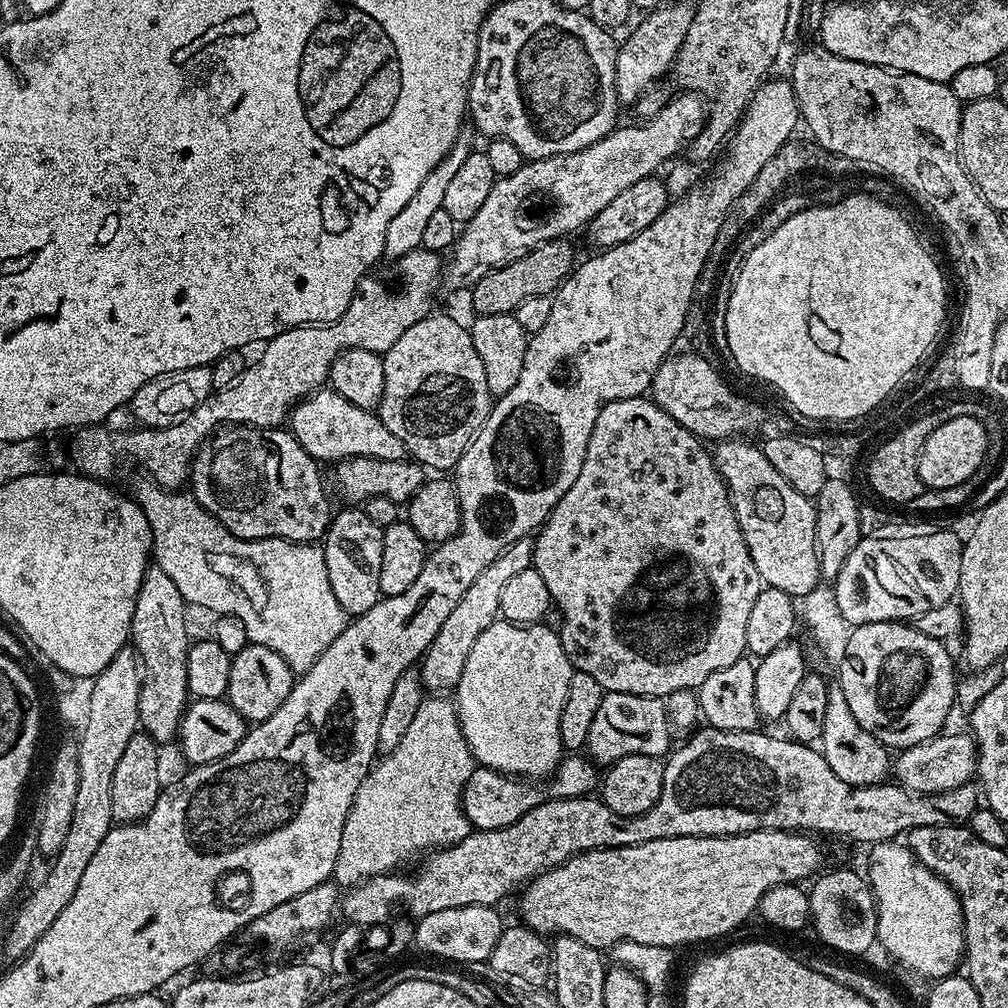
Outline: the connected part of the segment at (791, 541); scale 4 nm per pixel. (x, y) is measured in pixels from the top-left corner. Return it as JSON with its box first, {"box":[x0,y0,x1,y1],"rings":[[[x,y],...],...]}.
{"box":[714,438,822,598],"rings":[[[744,438],[719,441],[714,448],[716,469],[728,487],[732,509],[761,581],[767,587],[786,590],[786,594],[802,598],[822,580],[815,534],[816,509],[809,497],[798,494],[766,462],[763,447],[756,445],[755,448],[747,442]]]}

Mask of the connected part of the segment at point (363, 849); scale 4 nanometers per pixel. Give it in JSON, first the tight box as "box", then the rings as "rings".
{"box":[334,694,477,886],"rings":[[[440,694],[424,698],[402,742],[385,756],[380,756],[366,774],[362,786],[358,786],[358,794],[342,830],[342,846],[338,850],[334,873],[336,883],[341,886],[359,884],[371,876],[399,869],[411,856],[419,857],[429,850],[446,848],[466,838],[470,825],[464,814],[462,797],[470,774],[477,767],[470,746],[466,746],[455,703]]]}

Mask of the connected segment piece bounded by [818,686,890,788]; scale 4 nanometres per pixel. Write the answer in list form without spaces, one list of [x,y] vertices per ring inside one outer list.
[[[838,686],[828,689],[826,698],[826,719],[822,722],[822,734],[818,741],[819,751],[824,753],[826,762],[830,762],[830,770],[842,778],[842,782],[850,782],[850,786],[870,788],[875,784],[885,783],[890,776],[889,749],[881,744],[870,730],[862,730],[858,726],[858,718],[850,711],[846,703],[846,694]]]

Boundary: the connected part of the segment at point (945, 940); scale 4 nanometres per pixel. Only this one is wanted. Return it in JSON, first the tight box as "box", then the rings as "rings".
{"box":[866,842,964,982],"rings":[[[885,842],[871,845],[872,869],[866,872],[876,900],[877,936],[879,947],[884,947],[900,964],[905,964],[920,976],[929,976],[935,982],[944,976],[951,976],[961,967],[964,959],[964,915],[960,899],[938,873],[931,872],[916,858],[912,849],[904,842]]]}

